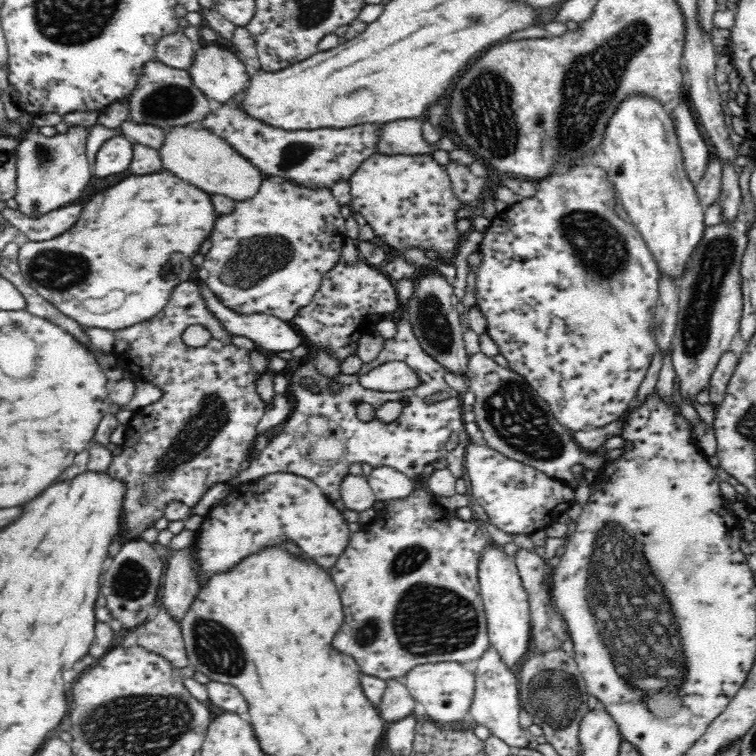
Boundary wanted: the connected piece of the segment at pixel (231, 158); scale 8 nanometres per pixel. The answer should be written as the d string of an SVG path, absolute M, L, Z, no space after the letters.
M196 125L177 126L166 131L166 140L159 153L167 170L178 178L206 190L209 194L229 196L238 203L256 196L264 179L263 174L238 154L226 140Z

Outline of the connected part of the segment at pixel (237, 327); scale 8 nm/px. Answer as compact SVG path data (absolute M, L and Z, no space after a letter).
M206 282L198 284L206 299L207 307L216 315L225 329L231 334L239 334L253 340L257 346L279 353L291 352L305 344L303 336L290 322L272 315L242 315L224 307L208 289Z

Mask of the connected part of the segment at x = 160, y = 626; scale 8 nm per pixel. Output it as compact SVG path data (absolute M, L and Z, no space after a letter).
M163 604L157 605L152 618L146 622L146 631L138 638L138 644L163 656L179 671L189 665L181 623L169 614Z

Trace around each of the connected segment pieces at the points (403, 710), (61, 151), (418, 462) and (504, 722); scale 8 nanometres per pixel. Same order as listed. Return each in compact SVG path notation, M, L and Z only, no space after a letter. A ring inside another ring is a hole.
M390 679L382 696L382 704L377 709L387 725L416 714L419 709L408 687L399 680Z
M70 127L64 133L48 137L38 129L27 130L12 150L16 155L17 176L14 199L18 211L31 220L40 220L49 212L76 202L93 177L92 166L86 152L88 129Z
M401 312L395 319L395 324L396 334L392 338L384 340L384 346L378 358L372 362L363 363L354 374L339 372L328 377L318 371L314 356L302 360L295 366L289 374L287 391L294 396L294 407L285 421L284 428L278 434L278 440L272 438L262 452L262 456L256 460L250 460L249 468L240 471L234 480L231 480L230 485L254 484L266 475L290 473L307 478L321 489L330 502L335 502L342 498L342 482L346 475L350 475L349 469L354 464L367 464L374 470L388 466L414 479L422 475L427 465L440 458L446 458L448 470L452 471L456 478L463 477L466 448L471 440L465 430L466 423L462 418L464 406L462 394L452 389L446 382L444 366L422 348L414 334L409 315ZM392 361L405 362L411 366L414 373L418 375L420 384L416 388L406 388L406 390L398 390L398 392L380 392L359 386L358 376L366 374L380 364ZM306 376L316 382L313 391L305 391L301 388L300 380ZM330 380L342 385L340 393L330 392L326 386ZM404 396L409 398L410 404L402 409L400 415L393 422L380 422L376 416L370 422L362 422L356 415L354 400L368 402L376 411L385 402L398 401ZM310 416L322 416L322 418L326 418L326 422L332 422L330 430L338 432L340 438L344 440L342 442L344 450L338 456L338 460L318 460L318 458L310 460L306 456L306 450L312 450L308 446L308 442L314 442L312 440L314 434L310 432L310 426L308 426Z
M493 646L488 647L478 659L475 677L476 690L470 714L473 724L485 726L490 735L502 739L504 744L510 748L527 749L532 736L526 728L520 726L519 711L522 703L520 701L519 683L512 669L506 666Z

